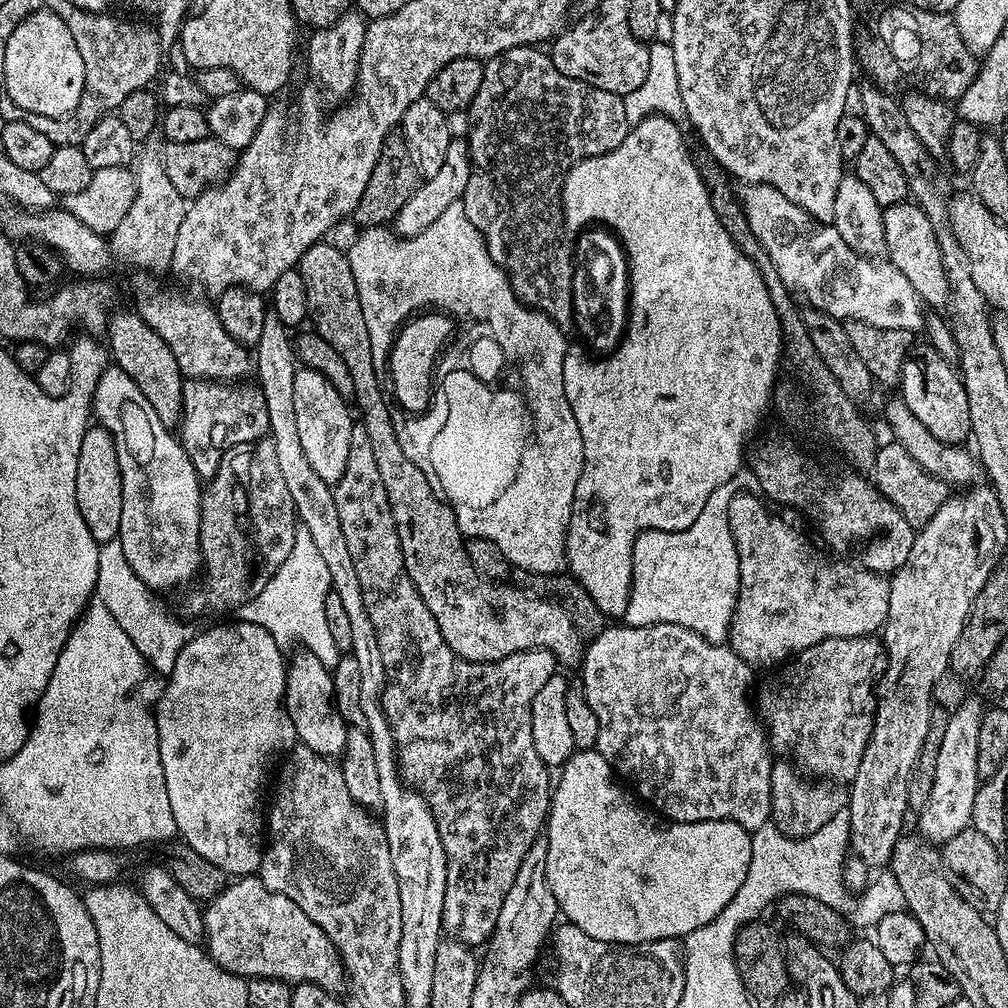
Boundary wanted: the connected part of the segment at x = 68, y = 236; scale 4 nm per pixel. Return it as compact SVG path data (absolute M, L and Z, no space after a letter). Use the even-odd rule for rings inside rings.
M12 210L4 220L3 235L16 242L35 242L53 248L64 261L69 273L77 272L80 278L96 278L108 268L110 261L110 244L101 233L90 230L86 222L78 222L74 214L63 210L52 210L47 214L29 212L27 210Z

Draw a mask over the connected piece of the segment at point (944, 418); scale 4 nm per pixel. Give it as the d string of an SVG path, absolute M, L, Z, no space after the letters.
M929 346L913 347L900 371L899 395L910 406L914 418L934 434L943 444L963 445L964 439L972 436L972 423L970 422L970 402L966 398L964 382L960 373L951 368L938 351Z

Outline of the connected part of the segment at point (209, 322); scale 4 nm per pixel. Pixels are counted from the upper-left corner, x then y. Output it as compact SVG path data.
M140 274L136 280L135 311L170 346L170 354L178 362L178 370L194 380L215 380L217 382L240 382L250 372L250 352L242 347L226 330L218 318L215 307L196 296L187 296L178 289L163 288L159 279Z

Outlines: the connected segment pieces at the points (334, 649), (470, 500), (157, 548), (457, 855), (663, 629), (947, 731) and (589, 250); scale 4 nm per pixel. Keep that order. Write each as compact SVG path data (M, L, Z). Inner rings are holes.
M300 526L296 529L287 564L279 566L262 592L239 608L238 616L246 622L262 626L262 630L270 630L270 638L274 638L281 649L288 650L291 644L300 644L296 646L314 654L324 668L331 670L342 655L338 646L334 646L334 638L326 622L326 598L331 591L330 570L326 570L326 561L322 559L318 546L314 546L310 530Z
M463 203L450 205L417 236L397 238L388 230L384 226L364 228L361 236L346 248L350 270L354 270L354 282L358 286L358 298L362 302L362 314L366 314L366 330L370 330L376 342L386 342L388 338L392 342L390 332L394 322L410 308L422 302L444 300L444 306L454 310L490 318L504 350L516 362L524 362L524 378L518 378L518 388L506 388L504 380L486 382L472 368L462 366L458 374L448 376L446 386L442 382L438 402L430 410L400 408L406 404L396 400L388 409L391 419L404 412L402 420L394 422L398 446L402 446L406 458L426 474L426 482L430 482L436 497L452 508L465 537L477 536L494 542L494 546L506 554L512 568L555 576L566 564L564 535L572 513L574 486L578 486L584 465L582 434L578 422L574 422L574 410L570 410L570 402L566 402L562 382L562 362L568 353L569 337L564 337L565 329L557 326L548 313L529 306L509 284L508 275L488 253L484 236L474 222L466 218Z
M109 366L94 391L91 415L99 427L114 438L118 450L118 470L122 470L122 526L119 538L123 553L134 574L153 593L168 592L197 579L202 568L200 559L200 494L202 481L194 470L179 439L154 414L154 406L146 402L146 394L121 368Z
M353 423L352 429L350 430L350 455L346 457L346 470L342 474L342 478L338 478L338 482L334 485L332 493L334 494L334 506L338 506L338 519L342 521L342 534L346 537L346 547L350 549L350 559L354 561L354 571L358 574L358 582L362 582L362 602L366 606L366 614L370 614L370 622L374 622L374 630L378 634L378 650L382 650L382 666L384 667L385 674L384 713L390 722L392 733L394 734L396 759L400 762L400 774L404 777L405 784L410 788L416 789L416 793L430 806L430 810L434 814L434 822L438 826L438 838L442 838L442 850L446 850L448 873L446 874L446 898L442 902L442 922L444 923L444 932L447 933L451 939L460 940L469 946L477 946L476 944L480 944L480 946L487 945L488 941L492 938L492 932L496 929L498 913L502 911L502 902L506 902L506 893L510 891L510 886L514 886L514 878L518 875L518 866L522 862L522 858L526 858L526 850L530 850L530 846L534 841L541 839L542 833L546 828L548 810L552 803L550 780L548 784L550 769L547 764L542 762L542 758L538 758L538 750L534 750L534 734L530 734L530 710L532 709L532 703L534 702L534 694L538 694L538 690L542 690L542 686L546 686L546 682L550 682L550 678L557 675L558 661L556 657L551 656L545 648L532 648L528 652L515 652L514 654L510 654L504 660L494 660L491 664L475 664L473 660L463 660L458 654L454 654L454 650L450 650L450 646L446 646L446 642L438 630L438 622L434 622L434 614L430 614L426 602L422 602L422 598L418 594L418 590L414 586L414 582L410 578L410 574L404 565L402 546L398 542L398 530L394 526L394 514L390 510L390 502L386 498L386 486L382 486L382 477L378 474L378 465L374 463L374 450L370 446L370 437L366 434L363 423Z
M647 624L645 628L619 627L603 628L596 636L591 637L590 643L583 651L582 683L586 702L590 702L590 710L594 710L594 718L598 718L598 742L595 751L606 757L617 777L625 781L633 780L636 783L635 795L645 805L651 806L659 815L667 819L677 820L683 824L707 820L733 820L749 830L758 829L769 823L771 817L770 774L774 756L770 751L764 726L760 723L754 711L753 701L750 699L750 689L753 687L752 675L754 675L752 665L738 658L738 654L734 654L731 647L706 642L698 633L686 630L677 624Z
M965 698L947 713L942 746L938 746L938 766L934 770L934 786L930 790L930 802L919 809L919 835L925 840L942 846L954 834L966 830L972 823L974 798L982 781L978 774L978 726L986 708L978 701Z
M602 228L584 230L573 243L572 295L570 303L575 315L589 322L589 344L598 354L615 351L623 339L630 311L630 285L627 257L623 245L613 233Z

